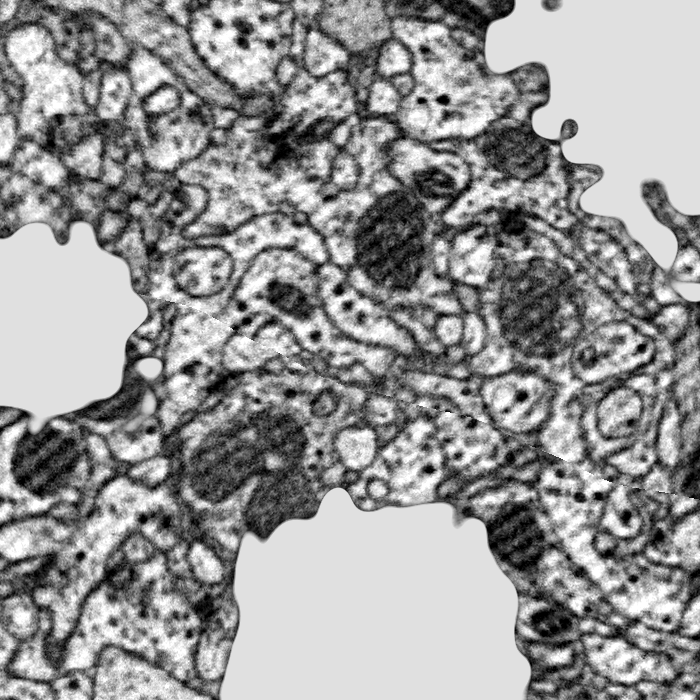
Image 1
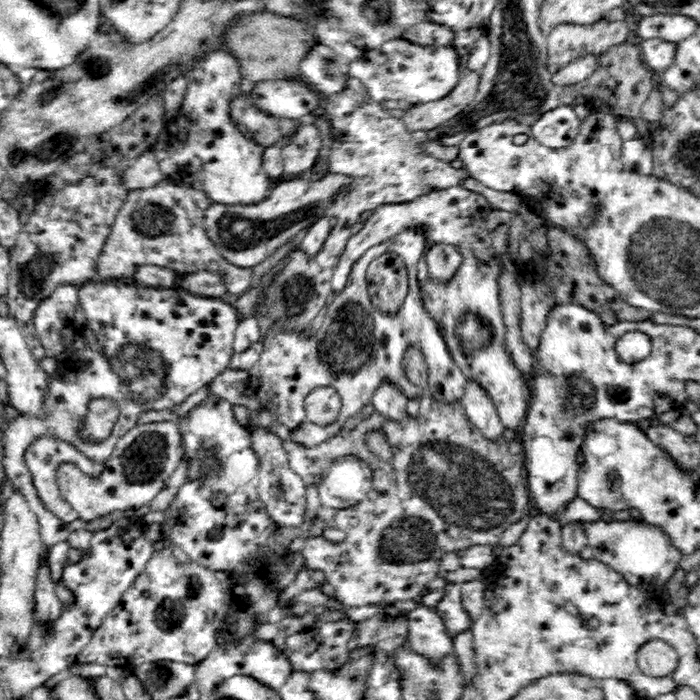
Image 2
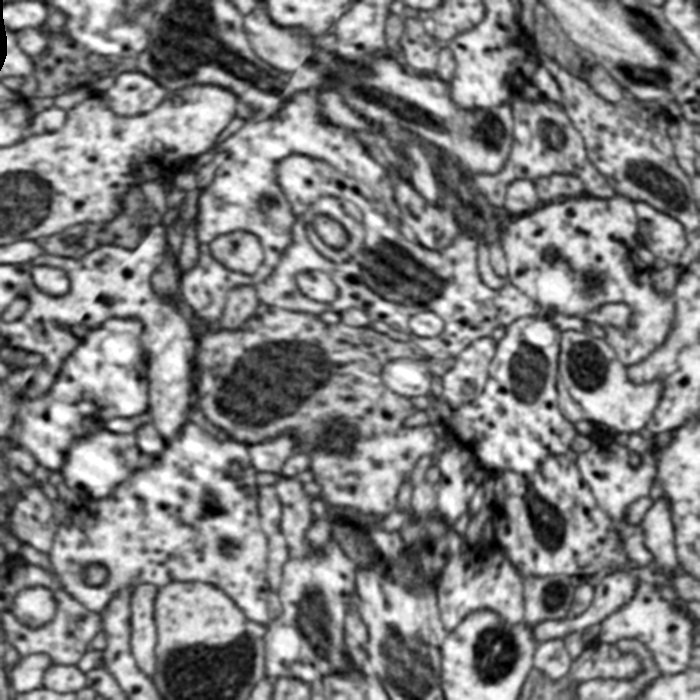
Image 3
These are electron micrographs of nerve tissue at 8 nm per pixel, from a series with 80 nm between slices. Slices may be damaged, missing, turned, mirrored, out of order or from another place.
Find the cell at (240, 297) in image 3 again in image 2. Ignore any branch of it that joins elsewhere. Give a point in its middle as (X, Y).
(475, 405)

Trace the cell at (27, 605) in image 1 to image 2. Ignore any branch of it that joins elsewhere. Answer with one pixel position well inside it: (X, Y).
(697, 616)

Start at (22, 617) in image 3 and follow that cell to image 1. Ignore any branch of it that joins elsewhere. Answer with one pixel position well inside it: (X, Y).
(140, 610)

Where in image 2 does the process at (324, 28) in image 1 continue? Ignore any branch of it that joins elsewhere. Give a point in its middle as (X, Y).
(267, 44)

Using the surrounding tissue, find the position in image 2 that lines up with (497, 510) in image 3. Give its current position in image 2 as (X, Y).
(231, 607)

